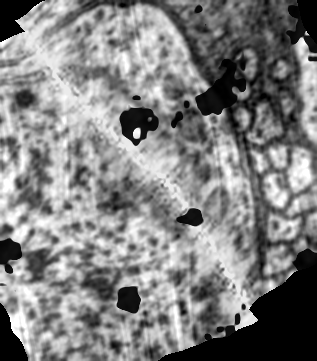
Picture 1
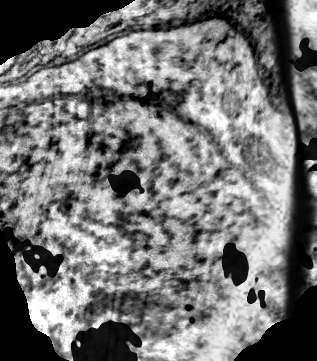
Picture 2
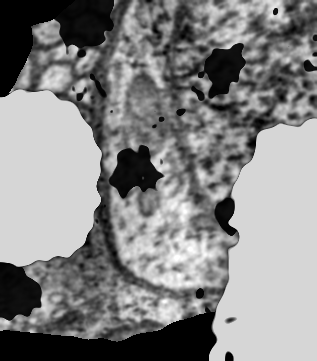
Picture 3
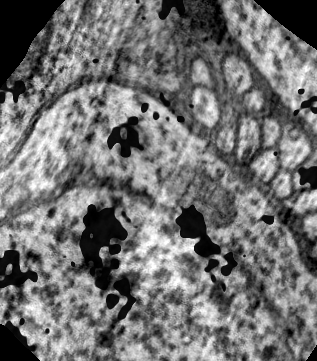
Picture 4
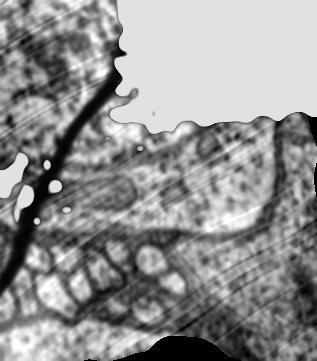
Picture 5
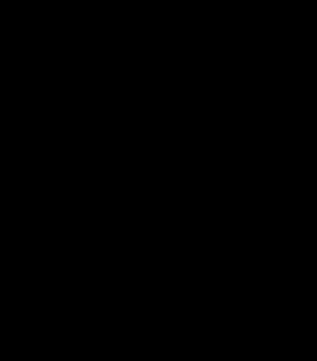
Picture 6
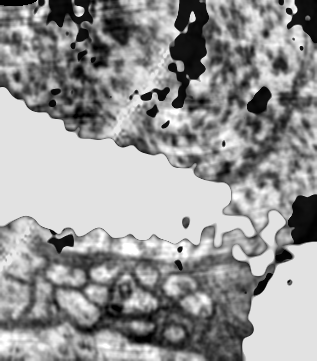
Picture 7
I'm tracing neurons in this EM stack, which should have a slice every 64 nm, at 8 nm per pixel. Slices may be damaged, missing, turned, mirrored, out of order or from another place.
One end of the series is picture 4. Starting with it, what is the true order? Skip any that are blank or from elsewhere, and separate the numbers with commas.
4, 3, 5, 2, 1, 7

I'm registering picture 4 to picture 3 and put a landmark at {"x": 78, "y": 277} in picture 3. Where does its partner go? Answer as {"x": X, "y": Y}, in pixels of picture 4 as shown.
{"x": 115, "y": 44}

